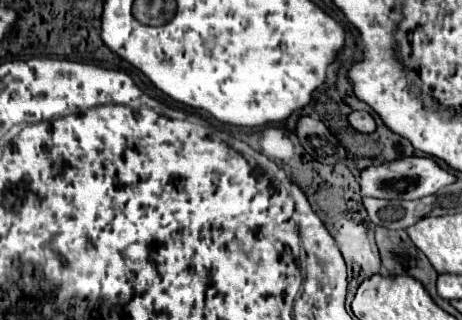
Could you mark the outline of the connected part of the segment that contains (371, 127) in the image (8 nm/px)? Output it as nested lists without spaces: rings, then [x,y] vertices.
[[[352,111],[352,113],[348,115],[348,121],[350,121],[350,125],[352,125],[356,131],[360,131],[360,133],[372,133],[372,131],[376,131],[376,121],[374,121],[374,117],[372,117],[370,113],[366,113],[366,111]]]

